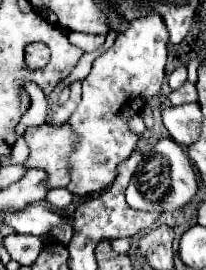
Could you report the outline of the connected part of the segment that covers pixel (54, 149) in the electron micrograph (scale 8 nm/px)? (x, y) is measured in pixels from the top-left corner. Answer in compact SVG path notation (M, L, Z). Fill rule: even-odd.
M48 123L38 127L28 127L24 139L30 147L28 159L22 163L24 167L36 167L46 171L46 187L66 187L68 177L68 153L74 145L74 133L68 125L56 129Z

